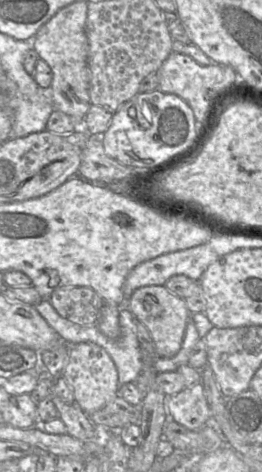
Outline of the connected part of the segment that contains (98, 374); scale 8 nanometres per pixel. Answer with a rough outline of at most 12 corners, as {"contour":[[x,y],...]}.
{"contour":[[95,343],[70,345],[62,376],[87,414],[118,395],[115,363]]}

